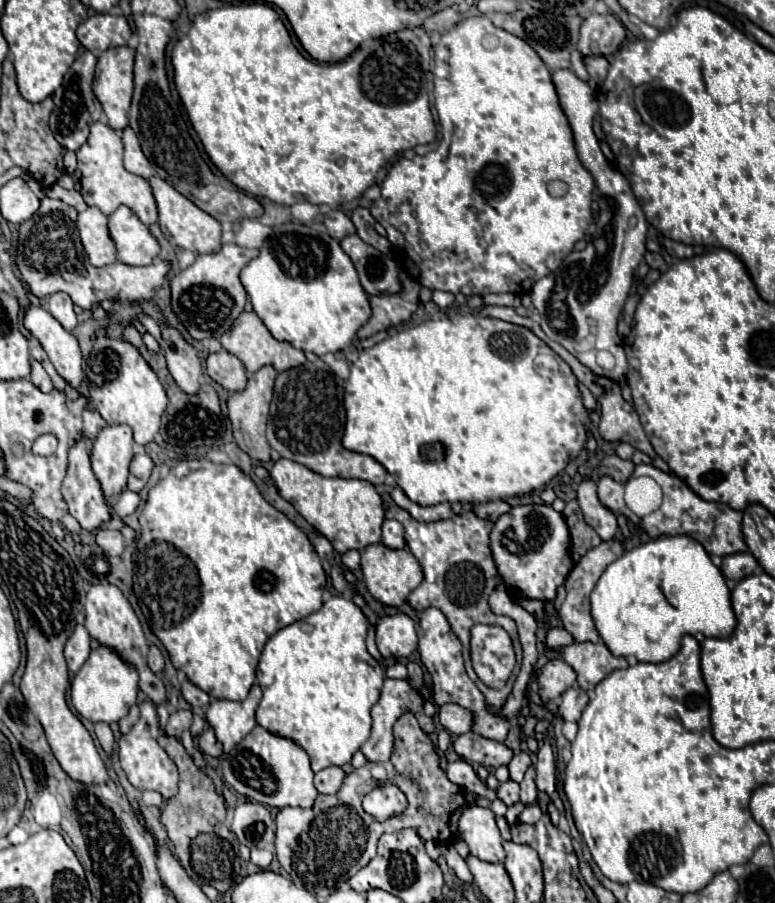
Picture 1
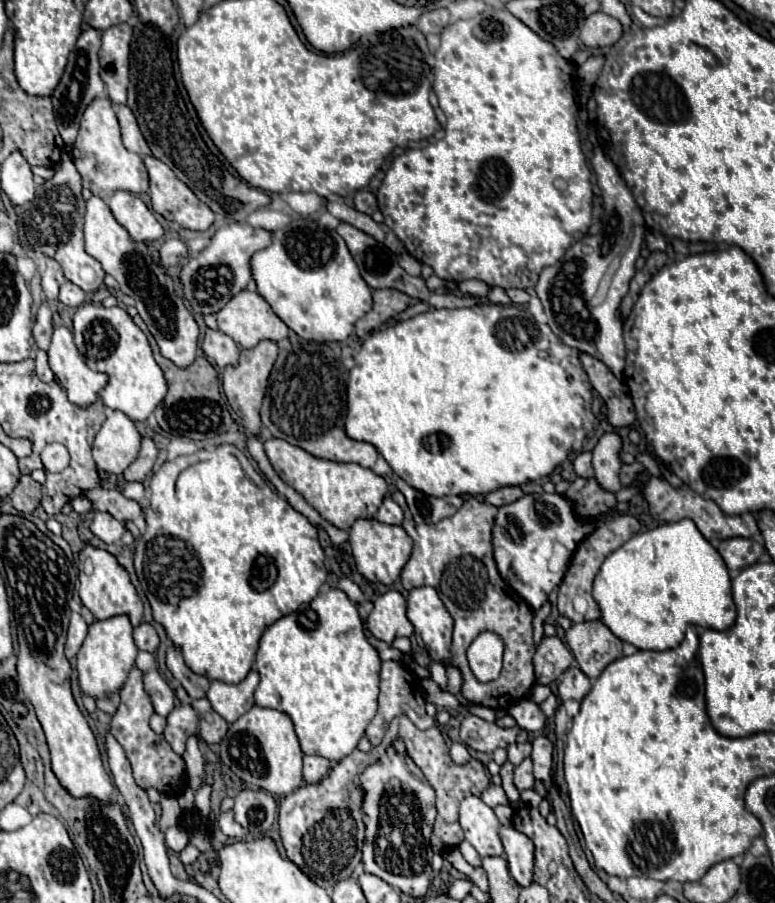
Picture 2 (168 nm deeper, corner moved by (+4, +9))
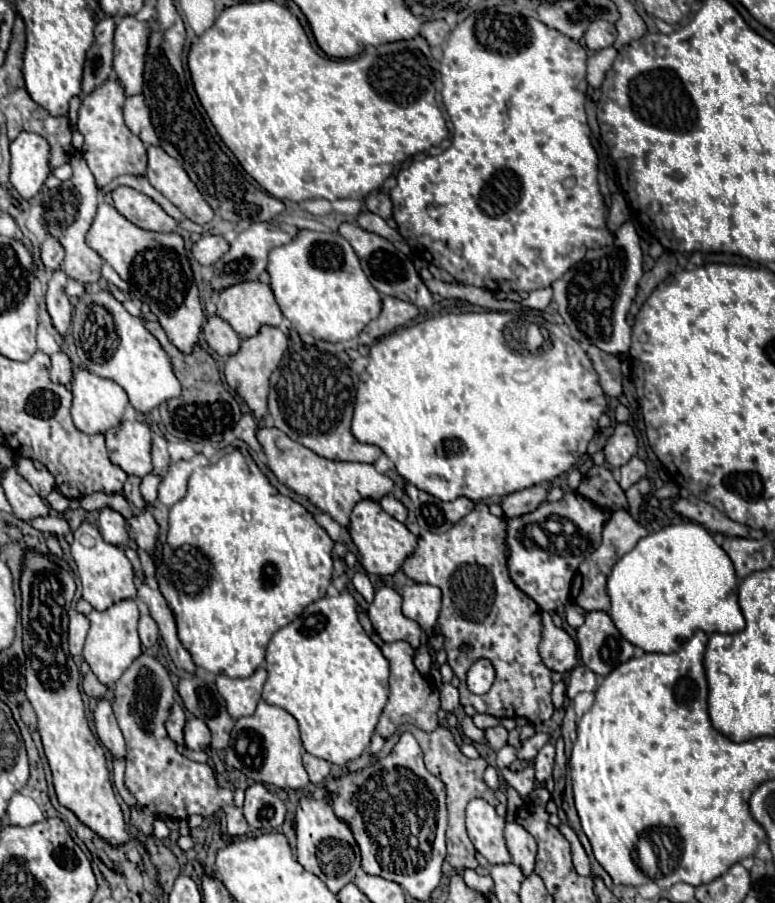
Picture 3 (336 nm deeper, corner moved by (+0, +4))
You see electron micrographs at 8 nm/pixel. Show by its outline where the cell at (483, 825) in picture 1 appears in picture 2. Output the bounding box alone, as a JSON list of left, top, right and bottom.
[460,796,504,856]

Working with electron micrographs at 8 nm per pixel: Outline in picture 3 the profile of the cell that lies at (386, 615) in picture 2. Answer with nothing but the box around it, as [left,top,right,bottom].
[368,587,422,647]

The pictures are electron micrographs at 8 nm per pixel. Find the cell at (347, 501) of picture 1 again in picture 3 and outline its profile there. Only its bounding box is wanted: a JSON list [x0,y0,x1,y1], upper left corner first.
[258,429,392,527]

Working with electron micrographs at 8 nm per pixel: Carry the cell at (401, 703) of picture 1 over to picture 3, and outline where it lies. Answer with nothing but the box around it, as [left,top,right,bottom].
[376,641,440,739]

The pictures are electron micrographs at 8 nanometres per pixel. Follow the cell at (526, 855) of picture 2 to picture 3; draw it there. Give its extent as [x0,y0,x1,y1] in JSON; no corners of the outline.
[504,823,536,877]

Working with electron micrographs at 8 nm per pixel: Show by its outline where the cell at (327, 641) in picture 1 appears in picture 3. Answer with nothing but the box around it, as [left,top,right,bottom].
[262,593,388,765]

